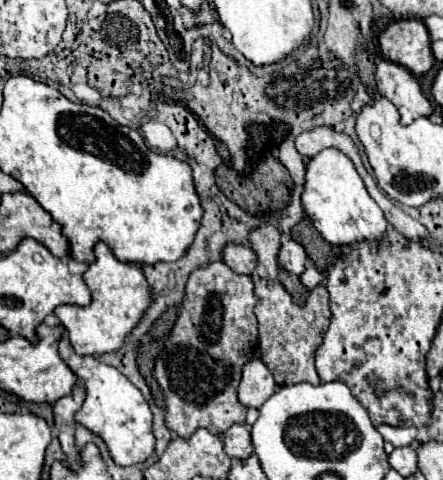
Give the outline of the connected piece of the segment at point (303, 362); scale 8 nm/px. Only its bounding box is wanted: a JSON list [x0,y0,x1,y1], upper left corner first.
[248,217,330,385]

